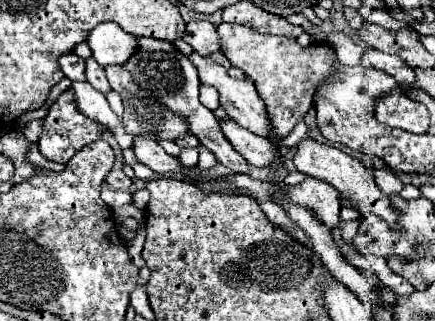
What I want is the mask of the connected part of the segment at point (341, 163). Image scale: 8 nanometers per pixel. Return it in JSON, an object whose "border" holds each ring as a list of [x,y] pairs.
{"border":[[[302,138],[296,146],[296,152],[294,152],[294,164],[298,168],[298,172],[306,174],[306,176],[312,176],[312,178],[320,178],[328,184],[332,184],[334,188],[338,188],[338,192],[342,194],[348,194],[350,200],[352,200],[352,206],[362,214],[362,216],[368,216],[368,214],[376,214],[380,218],[384,218],[390,228],[398,228],[398,214],[392,212],[390,208],[390,200],[386,194],[380,192],[378,184],[374,184],[374,178],[370,178],[370,170],[364,168],[356,158],[348,156],[346,152],[338,150],[336,146],[328,146],[328,144],[320,144],[312,138]]]}

